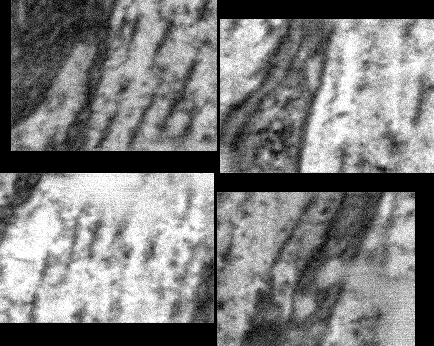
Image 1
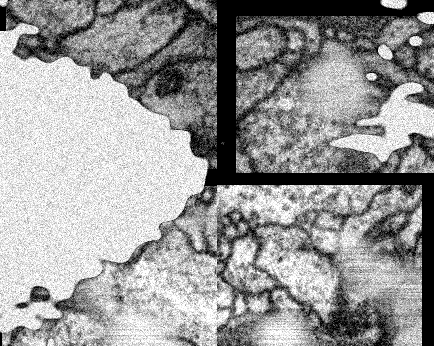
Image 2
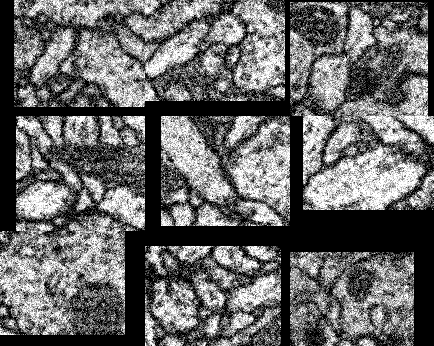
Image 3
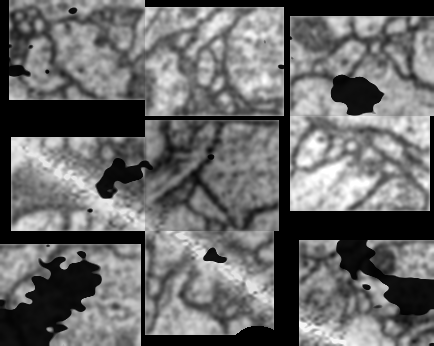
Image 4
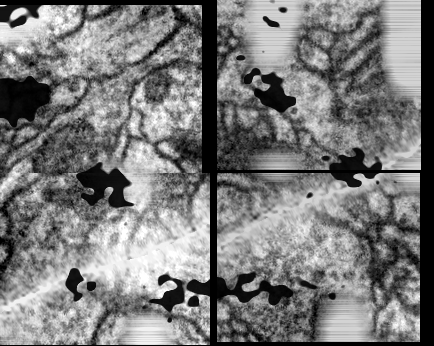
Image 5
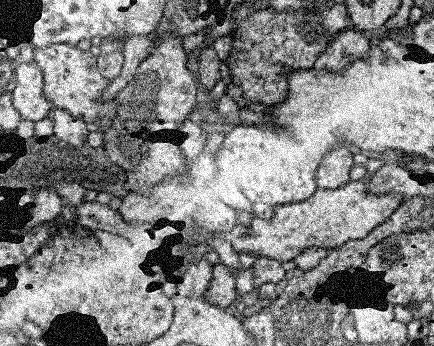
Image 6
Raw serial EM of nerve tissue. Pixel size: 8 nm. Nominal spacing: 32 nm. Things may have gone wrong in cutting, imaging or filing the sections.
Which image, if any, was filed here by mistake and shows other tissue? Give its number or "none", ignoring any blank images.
1

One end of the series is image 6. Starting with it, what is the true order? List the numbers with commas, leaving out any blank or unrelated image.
6, 4, 2, 5, 3

